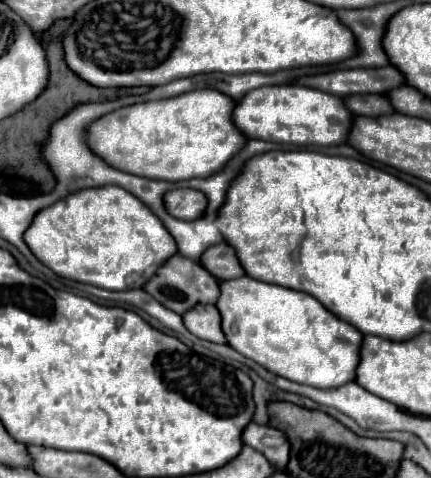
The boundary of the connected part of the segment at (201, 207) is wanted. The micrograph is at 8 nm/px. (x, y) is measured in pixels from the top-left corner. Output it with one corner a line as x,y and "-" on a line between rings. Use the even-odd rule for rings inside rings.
175,189
165,195
167,211
183,221
199,219
207,209
207,197
195,189

